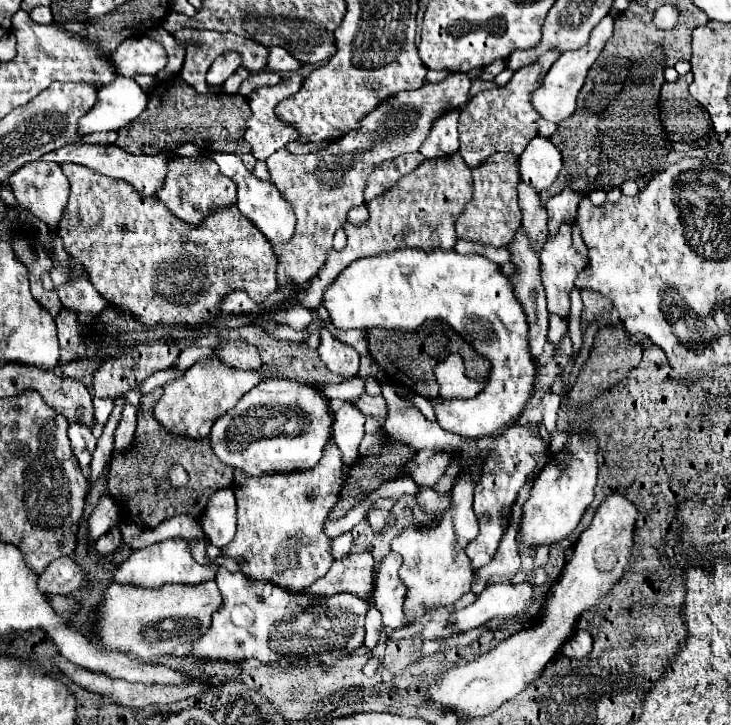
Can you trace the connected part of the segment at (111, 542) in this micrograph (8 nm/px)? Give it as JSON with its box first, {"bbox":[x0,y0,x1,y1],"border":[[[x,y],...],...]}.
{"bbox":[96,529,122,555],"border":[[[110,529],[96,542],[96,549],[101,555],[111,554],[122,545],[122,535],[118,529]]]}

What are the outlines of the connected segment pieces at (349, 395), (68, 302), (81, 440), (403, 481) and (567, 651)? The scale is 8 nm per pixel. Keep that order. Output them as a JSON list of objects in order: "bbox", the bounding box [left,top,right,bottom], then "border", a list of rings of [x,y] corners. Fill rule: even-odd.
[{"bbox":[314,377,364,401],"border":[[[352,377],[344,383],[314,383],[326,399],[342,399],[342,401],[354,401],[364,393],[364,377]]]},{"bbox":[58,279,106,315],"border":[[[74,279],[74,283],[66,283],[66,287],[58,289],[58,297],[64,307],[70,307],[72,311],[84,311],[90,315],[100,315],[102,309],[106,309],[106,299],[94,291],[94,285],[90,279]]]},{"bbox":[68,423,96,477],"border":[[[70,423],[70,429],[68,429],[68,437],[72,441],[72,451],[74,455],[80,459],[80,467],[82,467],[82,473],[88,477],[90,475],[90,459],[92,459],[92,451],[96,447],[96,439],[92,435],[92,431],[88,427],[84,427],[82,423]]]},{"bbox":[376,475,418,499],"border":[[[404,475],[404,477],[400,477],[396,481],[390,481],[390,483],[382,483],[382,487],[378,487],[378,491],[376,491],[378,499],[380,497],[398,499],[400,495],[406,495],[406,493],[408,495],[416,495],[418,493],[418,485],[414,483],[414,479],[410,475]]]},{"bbox":[560,631,592,659],"border":[[[576,631],[570,639],[566,639],[560,651],[570,659],[582,659],[592,651],[592,637],[586,631]]]}]

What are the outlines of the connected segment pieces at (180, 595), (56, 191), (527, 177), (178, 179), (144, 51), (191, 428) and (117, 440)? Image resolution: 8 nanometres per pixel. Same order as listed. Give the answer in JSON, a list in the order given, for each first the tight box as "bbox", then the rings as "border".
[{"bbox":[96,581,222,663],"border":[[[216,581],[200,585],[162,585],[158,589],[142,589],[136,585],[114,583],[106,589],[106,599],[100,605],[96,633],[106,649],[136,655],[152,663],[152,657],[174,653],[178,645],[190,645],[200,639],[212,621],[212,613],[222,605],[222,595]]]},{"bbox":[8,161,70,229],"border":[[[34,161],[26,163],[26,167],[20,167],[10,179],[8,179],[14,195],[18,195],[18,201],[22,207],[30,207],[30,213],[42,219],[48,227],[56,229],[58,221],[62,219],[62,211],[68,203],[68,193],[70,185],[66,175],[62,173],[62,167],[58,163],[48,163],[48,161]]]},{"bbox":[520,137,562,191],"border":[[[536,137],[520,157],[520,179],[536,191],[548,189],[562,167],[560,151],[544,137]]]},{"bbox":[156,157,234,225],"border":[[[170,157],[168,159],[168,173],[164,185],[156,191],[156,197],[176,215],[180,221],[188,225],[198,225],[214,207],[224,207],[234,203],[234,183],[226,179],[218,171],[218,165],[206,157]]]},{"bbox":[110,37,168,77],"border":[[[132,37],[122,41],[110,59],[114,59],[118,73],[124,77],[156,75],[168,63],[162,43],[156,43],[148,37]]]},{"bbox":[154,359,264,439],"border":[[[218,359],[198,361],[184,373],[182,379],[164,385],[164,393],[154,407],[154,417],[164,425],[164,429],[174,435],[184,435],[192,439],[208,437],[214,421],[230,411],[230,407],[234,407],[238,399],[262,379],[264,371],[258,371],[258,375],[254,375],[254,371],[238,371],[220,363]]]},{"bbox":[114,403,136,455],"border":[[[126,403],[124,411],[122,411],[122,419],[120,425],[114,433],[114,455],[116,453],[124,453],[132,447],[134,443],[134,431],[136,431],[136,405]]]}]

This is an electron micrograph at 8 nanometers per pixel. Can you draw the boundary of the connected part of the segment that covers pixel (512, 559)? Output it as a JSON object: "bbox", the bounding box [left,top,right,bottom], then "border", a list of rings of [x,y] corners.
{"bbox":[480,515,520,590],"border":[[[508,515],[508,523],[504,527],[504,535],[500,539],[500,545],[498,545],[498,551],[496,551],[492,563],[480,568],[485,568],[483,590],[486,583],[490,580],[490,576],[504,579],[504,577],[516,575],[516,571],[520,569],[520,551],[518,551],[516,537],[518,537],[518,529],[512,525],[512,519]]]}

